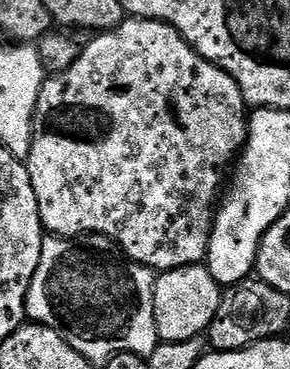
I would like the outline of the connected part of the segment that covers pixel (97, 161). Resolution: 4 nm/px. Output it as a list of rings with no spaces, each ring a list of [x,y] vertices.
[[[129,16],[118,27],[107,29],[105,33],[95,34],[91,40],[92,42],[89,40],[85,44],[82,55],[78,55],[74,67],[49,76],[45,80],[44,86],[40,88],[38,103],[34,107],[32,142],[26,164],[30,183],[34,187],[34,195],[38,199],[40,221],[53,237],[83,237],[90,233],[109,237],[119,245],[120,252],[124,256],[153,271],[199,265],[208,255],[218,194],[225,184],[230,166],[237,160],[238,154],[243,150],[244,142],[248,140],[250,113],[246,108],[244,93],[225,69],[219,69],[214,63],[198,55],[190,47],[190,43],[186,43],[184,36],[174,26],[167,25],[164,21]]]

